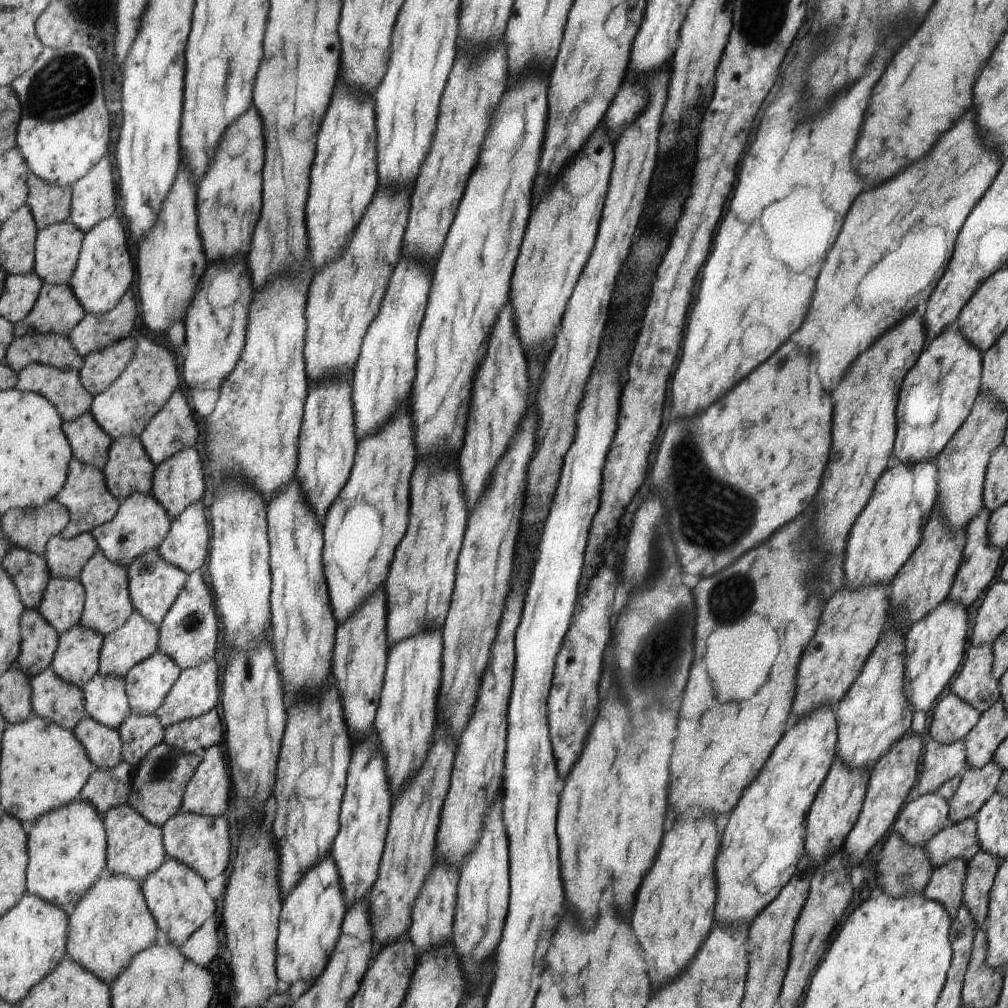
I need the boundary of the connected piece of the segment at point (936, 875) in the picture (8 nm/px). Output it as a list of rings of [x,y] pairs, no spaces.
[[[958,859],[949,861],[942,867],[935,867],[921,892],[923,898],[940,904],[950,920],[962,904],[962,884],[966,870],[967,864]]]

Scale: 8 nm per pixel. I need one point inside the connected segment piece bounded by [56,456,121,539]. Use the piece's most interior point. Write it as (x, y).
(86, 495)

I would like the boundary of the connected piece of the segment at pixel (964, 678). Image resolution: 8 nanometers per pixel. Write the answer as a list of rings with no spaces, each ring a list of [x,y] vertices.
[[[981,645],[969,647],[966,652],[967,658],[949,690],[975,710],[985,712],[999,699],[998,681],[990,673],[992,650],[990,645]]]

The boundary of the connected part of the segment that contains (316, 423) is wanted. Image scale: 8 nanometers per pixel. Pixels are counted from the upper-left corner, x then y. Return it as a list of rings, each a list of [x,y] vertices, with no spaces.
[[[354,374],[343,380],[333,380],[333,384],[317,384],[309,391],[305,424],[301,432],[301,466],[296,478],[306,500],[315,511],[318,522],[324,526],[325,518],[333,502],[348,486],[355,464],[357,450],[356,417],[354,416],[352,380]]]

